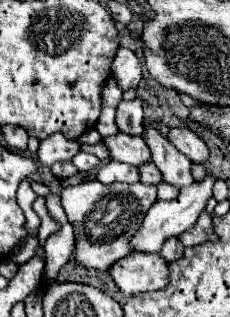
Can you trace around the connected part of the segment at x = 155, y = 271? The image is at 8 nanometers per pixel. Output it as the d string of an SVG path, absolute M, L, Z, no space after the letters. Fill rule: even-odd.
M133 252L117 260L109 268L109 276L125 296L141 292L153 292L167 286L167 262L159 254ZM127 268L131 268L131 280L127 280Z

